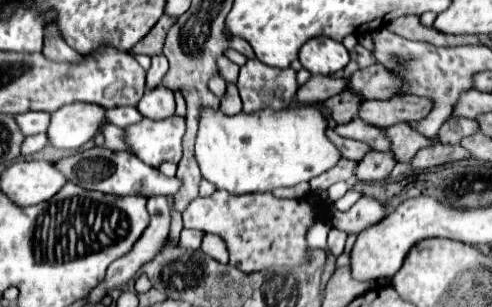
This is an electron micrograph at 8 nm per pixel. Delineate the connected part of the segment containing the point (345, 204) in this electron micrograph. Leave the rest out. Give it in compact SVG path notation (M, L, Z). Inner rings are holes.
M352 190L348 191L342 198L333 203L333 207L339 211L347 211L356 203L356 201L360 198L357 192L352 192Z

